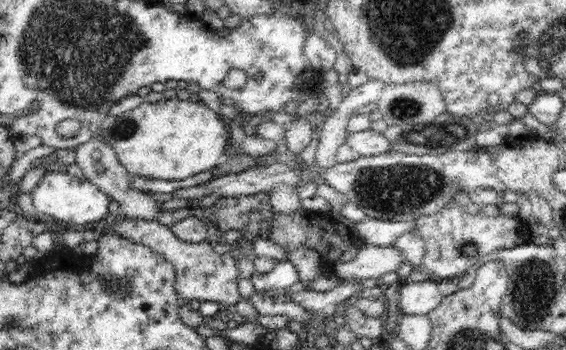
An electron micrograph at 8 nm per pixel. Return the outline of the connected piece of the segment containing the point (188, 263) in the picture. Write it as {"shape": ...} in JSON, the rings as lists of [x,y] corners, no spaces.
{"shape":[[[128,218],[120,223],[115,223],[112,230],[115,231],[115,235],[151,247],[175,267],[174,289],[179,300],[195,300],[199,303],[211,300],[211,302],[228,306],[235,305],[243,299],[237,288],[237,277],[239,276],[237,260],[232,256],[230,249],[221,248],[215,241],[207,240],[199,244],[183,242],[173,234],[170,226],[137,218]]]}

